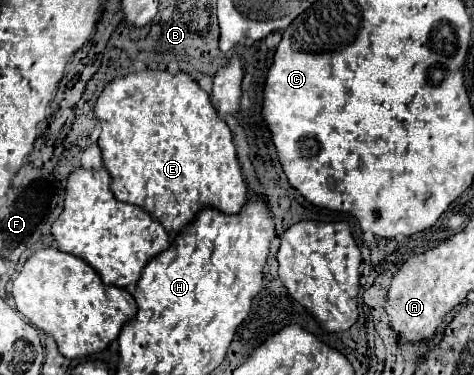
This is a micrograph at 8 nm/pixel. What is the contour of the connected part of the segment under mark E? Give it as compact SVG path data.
M144 69L114 79L96 101L96 119L102 127L98 147L102 149L104 165L112 177L116 199L142 207L168 233L182 233L204 207L212 207L222 213L240 213L248 201L248 185L236 159L232 133L224 119L218 117L210 97L190 75L170 75L168 71Z

